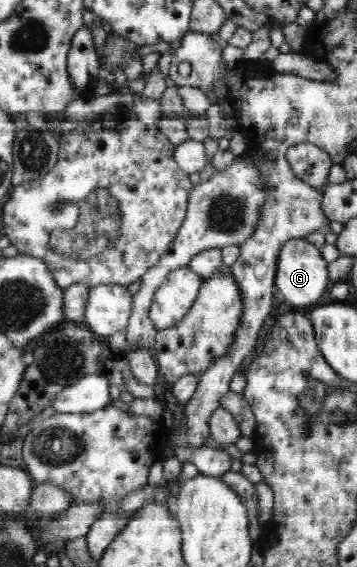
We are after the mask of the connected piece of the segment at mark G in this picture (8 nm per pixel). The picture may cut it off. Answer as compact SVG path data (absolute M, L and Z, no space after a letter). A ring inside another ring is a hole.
M303 239L286 240L285 246L278 256L278 268L275 277L275 286L283 294L289 304L297 308L309 308L323 296L327 286L327 270L325 259L321 260L322 253L311 242Z

